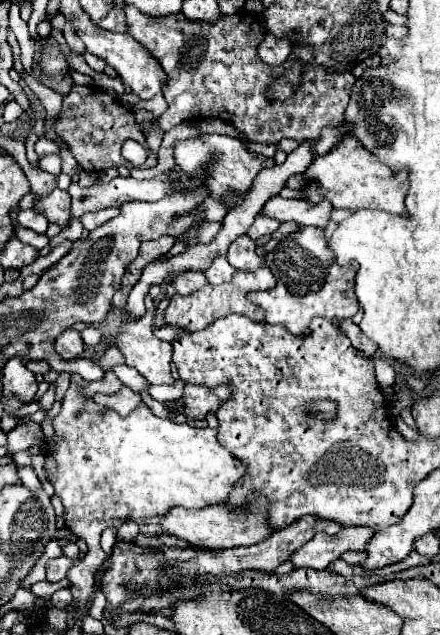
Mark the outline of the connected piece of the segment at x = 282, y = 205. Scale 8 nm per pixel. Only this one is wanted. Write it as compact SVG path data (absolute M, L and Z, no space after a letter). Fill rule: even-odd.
M280 195L268 199L260 211L260 215L268 215L278 221L296 221L298 225L314 225L324 229L330 219L332 205L330 203L318 203L310 205L304 199L284 199Z

